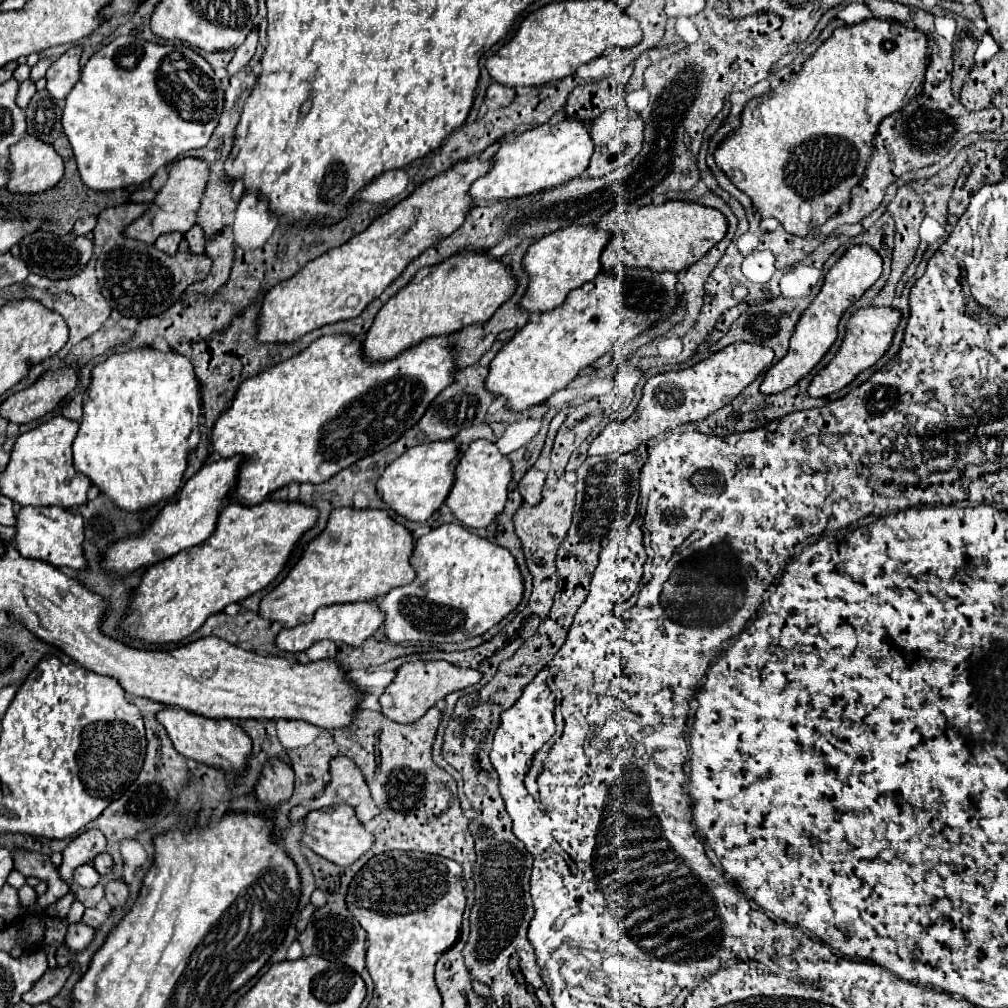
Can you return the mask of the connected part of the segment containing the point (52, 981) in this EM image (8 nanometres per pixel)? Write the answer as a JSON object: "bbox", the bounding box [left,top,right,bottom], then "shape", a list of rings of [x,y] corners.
{"bbox":[22,965,71,1006],"shape":[[[67,965],[63,968],[56,968],[56,970],[48,970],[38,982],[34,982],[34,986],[22,996],[22,1000],[32,1006],[48,1002],[62,990],[66,978],[70,976],[71,969],[71,966]]]}

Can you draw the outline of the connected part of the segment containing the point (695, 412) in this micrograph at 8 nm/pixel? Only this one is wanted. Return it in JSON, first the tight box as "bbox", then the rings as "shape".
{"bbox":[588,344,774,456],"shape":[[[730,344],[712,356],[700,360],[692,368],[672,370],[648,378],[644,384],[644,396],[638,402],[634,414],[622,422],[610,422],[588,446],[590,456],[610,452],[634,452],[642,442],[670,432],[680,424],[698,422],[732,402],[750,382],[754,382],[774,360],[774,352],[758,344]]]}

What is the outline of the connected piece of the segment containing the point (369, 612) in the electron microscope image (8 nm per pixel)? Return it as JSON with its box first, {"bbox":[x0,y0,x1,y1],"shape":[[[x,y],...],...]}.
{"bbox":[276,602,384,652],"shape":[[[356,602],[356,604],[332,604],[326,608],[320,608],[314,616],[312,622],[308,624],[298,624],[288,630],[280,630],[276,636],[276,646],[284,652],[304,652],[308,650],[314,642],[318,640],[334,640],[334,642],[344,642],[348,646],[362,646],[366,638],[370,638],[380,626],[384,624],[384,614],[378,610],[378,602]]]}

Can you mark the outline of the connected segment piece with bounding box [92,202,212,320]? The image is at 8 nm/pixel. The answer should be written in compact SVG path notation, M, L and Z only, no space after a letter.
M120 204L114 208L108 208L98 214L98 224L92 230L94 244L100 250L96 258L96 274L100 282L102 296L108 298L110 306L124 316L134 316L136 320L142 320L146 316L156 316L168 310L174 302L180 300L184 290L206 278L210 274L212 262L206 258L206 254L190 254L188 242L182 240L178 254L170 256L162 250L158 250L154 244L138 242L134 238L126 238L124 228L130 226L136 218L146 214L152 204Z

